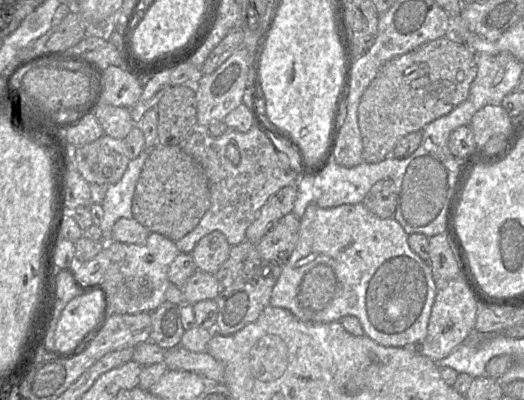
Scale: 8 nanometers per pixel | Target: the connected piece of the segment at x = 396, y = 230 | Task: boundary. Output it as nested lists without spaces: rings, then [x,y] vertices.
[[[363,203],[343,204],[334,208],[321,208],[316,204],[310,204],[300,218],[298,242],[288,261],[281,267],[280,276],[272,289],[269,305],[286,309],[304,322],[327,323],[352,315],[360,321],[364,334],[376,343],[386,347],[414,347],[419,345],[427,335],[429,317],[436,294],[437,285],[431,266],[411,250],[408,244],[408,234],[393,217],[379,218],[372,214]]]

